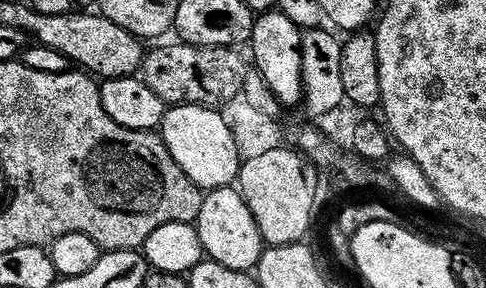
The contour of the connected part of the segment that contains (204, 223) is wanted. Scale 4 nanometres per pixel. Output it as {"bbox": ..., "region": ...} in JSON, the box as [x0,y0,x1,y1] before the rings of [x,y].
{"bbox":[193,186,265,272],"region":[[[224,186],[210,189],[204,195],[201,210],[193,223],[201,238],[206,259],[221,262],[221,266],[238,272],[254,269],[258,264],[259,255],[265,245],[261,238],[261,230],[257,230],[257,222],[249,206],[245,206],[245,198],[240,194],[238,187]]]}

